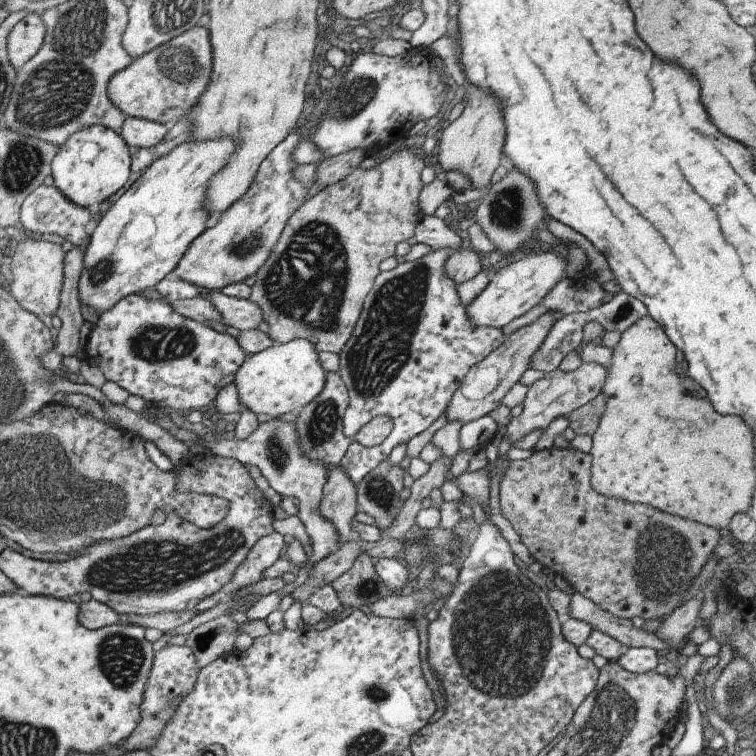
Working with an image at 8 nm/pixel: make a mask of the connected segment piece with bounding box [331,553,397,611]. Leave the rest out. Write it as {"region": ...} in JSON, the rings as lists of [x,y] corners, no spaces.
{"region":[[[360,553],[353,565],[332,582],[341,604],[356,611],[397,594],[380,580],[367,554]]]}

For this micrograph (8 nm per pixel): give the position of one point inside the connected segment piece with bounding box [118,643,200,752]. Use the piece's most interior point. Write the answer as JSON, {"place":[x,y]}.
{"place":[174,671]}

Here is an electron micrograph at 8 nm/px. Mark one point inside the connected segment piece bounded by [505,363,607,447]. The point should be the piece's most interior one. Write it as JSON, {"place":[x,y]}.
{"place":[559,393]}

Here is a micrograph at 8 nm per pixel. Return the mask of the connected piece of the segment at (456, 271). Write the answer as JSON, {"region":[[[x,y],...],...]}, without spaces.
{"region":[[[466,246],[452,252],[446,259],[445,273],[458,286],[474,278],[485,266],[486,262],[480,261],[479,256]]]}

